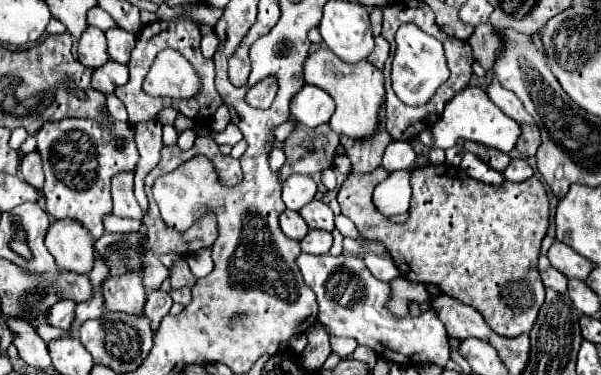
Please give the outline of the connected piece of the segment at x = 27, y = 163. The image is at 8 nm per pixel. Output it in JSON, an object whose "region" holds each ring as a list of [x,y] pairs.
{"region":[[[32,151],[32,153],[26,153],[22,157],[22,163],[20,163],[20,175],[24,177],[24,181],[28,181],[30,185],[42,189],[42,183],[44,183],[44,173],[42,173],[42,159],[40,159],[40,151]]]}

